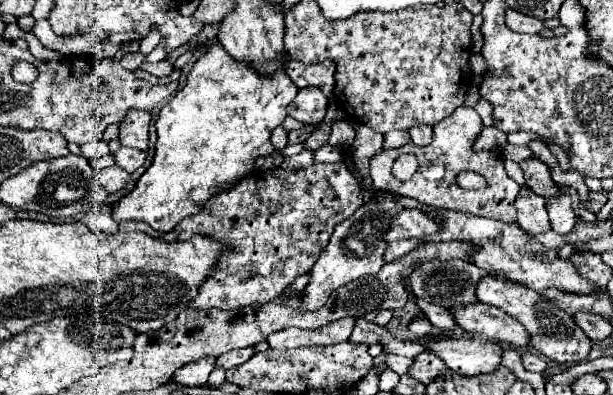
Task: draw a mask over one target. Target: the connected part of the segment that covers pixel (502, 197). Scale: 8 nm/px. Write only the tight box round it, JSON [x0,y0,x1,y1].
[370,106,520,222]

